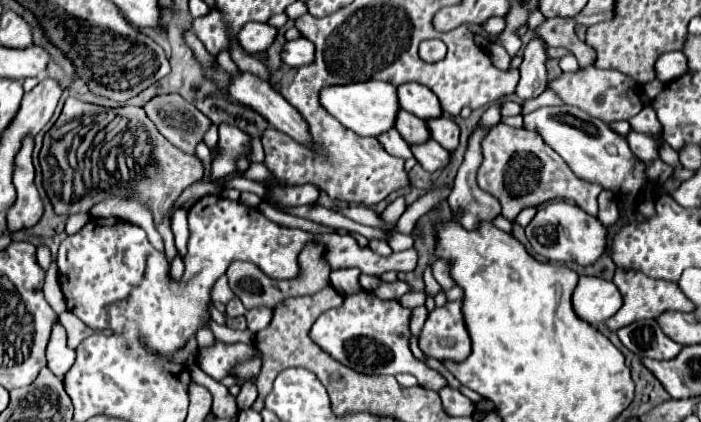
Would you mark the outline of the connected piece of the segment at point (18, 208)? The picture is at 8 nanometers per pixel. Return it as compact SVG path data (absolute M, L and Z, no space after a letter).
M23 137L21 149L15 155L13 167L13 185L17 191L15 203L7 209L7 229L5 233L15 233L27 227L33 227L43 217L43 201L33 183L35 169L31 163L33 137Z

